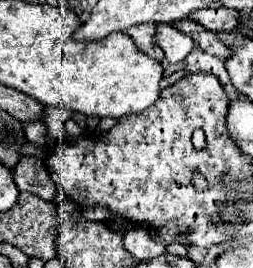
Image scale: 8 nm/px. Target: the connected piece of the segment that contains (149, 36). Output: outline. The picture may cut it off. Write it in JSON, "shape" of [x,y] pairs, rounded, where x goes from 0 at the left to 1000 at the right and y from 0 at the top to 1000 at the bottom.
{"shape":[[[573,86],[573,93],[534,93],[502,116],[502,131],[534,153],[542,183],[621,228],[644,228],[652,205],[628,183],[628,168],[613,160],[613,86]]]}

